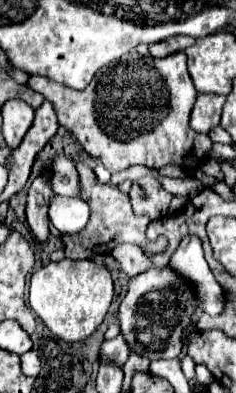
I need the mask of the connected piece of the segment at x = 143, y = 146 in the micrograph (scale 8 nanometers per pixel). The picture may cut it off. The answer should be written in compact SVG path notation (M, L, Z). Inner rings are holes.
M172 53L164 59L154 59L152 55L126 55L120 61L100 69L92 83L84 91L72 91L70 87L62 87L46 77L30 75L28 85L42 93L60 115L60 125L66 127L88 153L90 159L102 161L110 173L124 171L132 165L146 165L150 169L160 169L164 165L178 165L178 167L198 167L200 161L206 157L210 149L208 135L200 135L190 129L188 117L190 109L196 101L196 89L186 69L186 53Z

